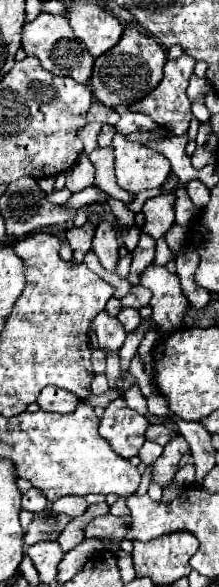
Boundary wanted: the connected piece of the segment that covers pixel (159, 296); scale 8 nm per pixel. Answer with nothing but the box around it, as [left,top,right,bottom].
[140,263,188,331]

